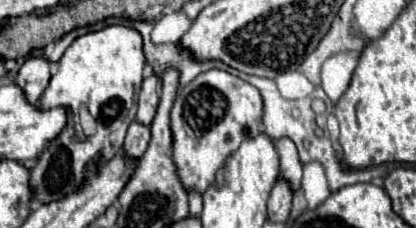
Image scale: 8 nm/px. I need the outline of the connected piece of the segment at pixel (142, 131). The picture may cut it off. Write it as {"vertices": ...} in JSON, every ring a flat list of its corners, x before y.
{"vertices":[[134,120,130,124,130,128,128,128,128,134,126,134,122,150,130,158,140,160,142,154,146,152,146,148,148,148,148,142,150,142,150,126,142,126,138,120]]}

